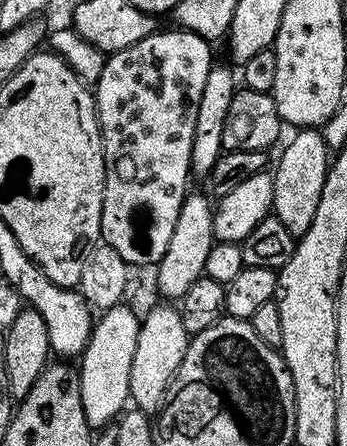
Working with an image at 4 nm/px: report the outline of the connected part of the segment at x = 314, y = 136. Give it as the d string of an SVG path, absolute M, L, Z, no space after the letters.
M300 129L295 132L296 136L289 141L288 144L283 144L284 152L280 155L280 160L276 163L276 171L271 172L272 184L274 185L274 197L272 198L272 210L271 214L278 217L278 221L282 221L282 225L286 225L286 229L290 229L290 233L294 236L301 236L306 233L306 229L310 229L310 221L314 221L314 212L318 210L318 200L322 198L322 185L326 185L326 177L328 176L328 169L330 166L330 151L328 155L328 143L324 140L325 132L320 129Z

